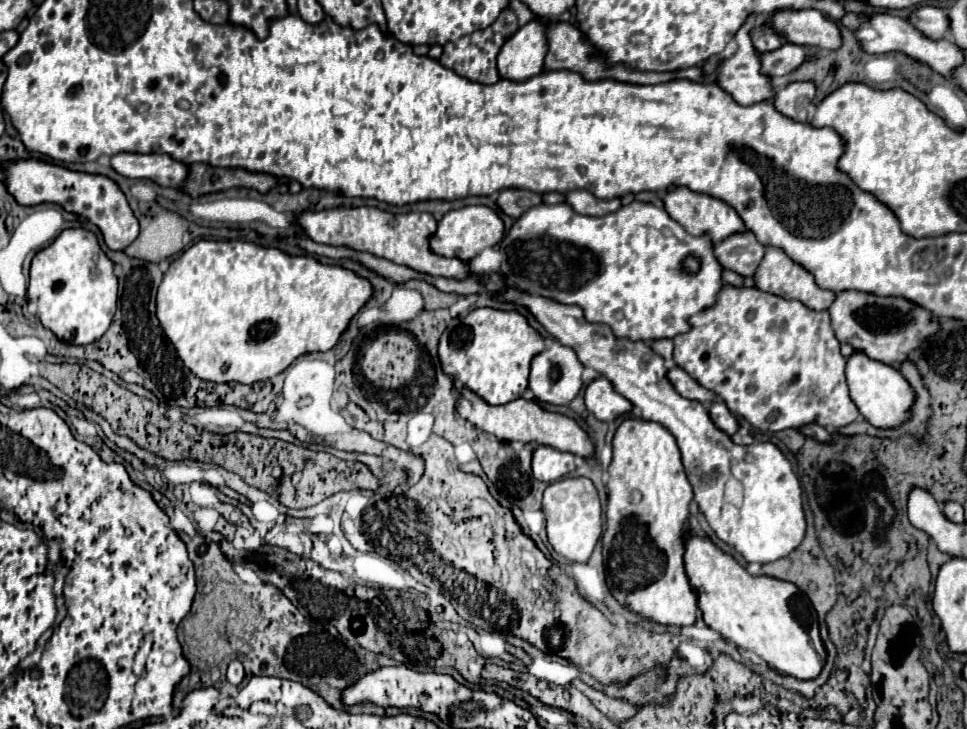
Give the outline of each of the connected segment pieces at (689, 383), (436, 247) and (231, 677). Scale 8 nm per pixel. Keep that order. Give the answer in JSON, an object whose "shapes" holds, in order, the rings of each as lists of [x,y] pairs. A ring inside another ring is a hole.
{"shapes":[[[[672,368],[668,372],[668,378],[672,380],[676,392],[680,392],[684,398],[690,398],[690,400],[696,400],[696,402],[706,402],[706,404],[712,404],[714,398],[716,398],[716,394],[712,390],[704,388],[702,384],[698,384],[682,368]]],[[[464,206],[460,210],[450,210],[444,214],[444,218],[438,222],[438,230],[430,240],[432,252],[446,256],[446,258],[462,258],[472,260],[478,256],[484,248],[496,246],[504,236],[504,222],[496,214],[496,210],[488,206]]],[[[232,660],[228,666],[228,682],[238,686],[244,680],[244,666],[240,660]]]]}

